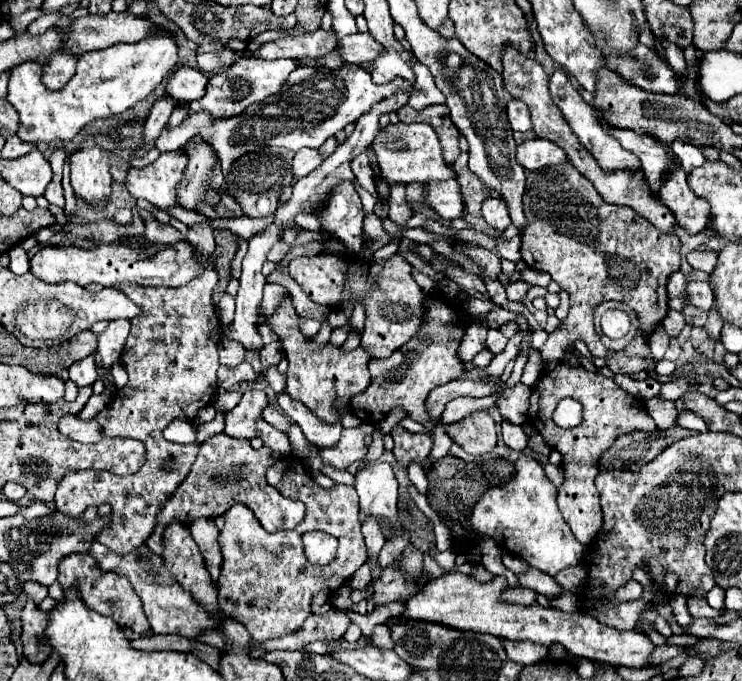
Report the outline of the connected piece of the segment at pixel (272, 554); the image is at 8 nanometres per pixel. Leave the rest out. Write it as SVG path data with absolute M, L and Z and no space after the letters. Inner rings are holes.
M291 456L279 458L279 462L271 464L271 468L267 468L267 482L271 486L275 486L285 497L305 502L307 512L305 512L305 518L301 520L301 524L293 530L287 530L287 532L269 534L259 524L259 520L255 520L251 508L247 508L245 504L235 504L225 512L225 528L219 534L219 544L221 544L221 554L223 554L221 576L217 580L219 606L229 618L241 622L247 628L247 632L251 634L251 640L257 644L299 632L303 628L303 622L311 614L313 598L319 592L325 592L325 596L337 594L339 588L367 562L367 546L365 546L365 540L361 534L361 524L359 524L359 496L355 496L355 488L337 484L329 490L323 490L313 480L309 466L303 460L291 458ZM309 530L327 532L339 540L341 554L335 558L335 562L331 562L325 568L311 566L311 570L309 570L307 558L303 554L303 542L301 542L301 536Z

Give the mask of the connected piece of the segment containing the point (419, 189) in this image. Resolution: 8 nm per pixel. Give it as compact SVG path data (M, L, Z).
M409 184L407 186L407 202L409 204L421 204L421 206L427 206L427 200L425 200L425 184Z

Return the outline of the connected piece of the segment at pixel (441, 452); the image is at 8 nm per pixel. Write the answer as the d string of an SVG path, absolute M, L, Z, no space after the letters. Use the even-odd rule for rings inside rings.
M441 422L439 428L437 428L435 434L433 434L433 450L431 450L431 456L429 456L431 464L433 464L435 460L439 460L441 456L445 456L445 454L449 452L451 444L453 444L453 440L447 436L447 428L445 428L443 422Z

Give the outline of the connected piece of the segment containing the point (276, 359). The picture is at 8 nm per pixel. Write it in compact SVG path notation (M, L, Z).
M273 342L261 348L261 364L263 366L271 366L271 364L279 364L283 358L283 346L281 342Z

